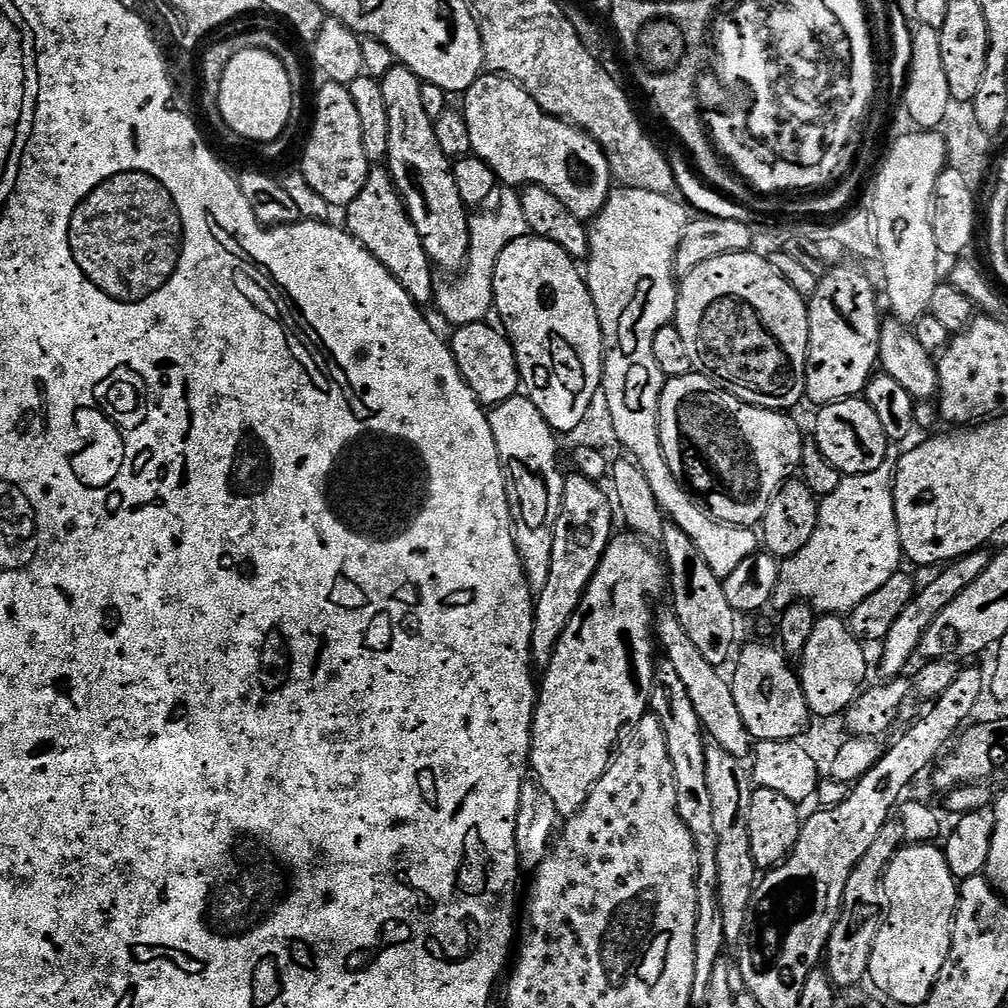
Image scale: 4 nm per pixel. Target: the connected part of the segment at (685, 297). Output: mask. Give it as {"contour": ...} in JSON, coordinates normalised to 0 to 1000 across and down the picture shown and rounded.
{"contour":[[[753,249],[745,250],[725,250],[719,254],[712,256],[704,256],[700,260],[696,260],[696,264],[688,264],[688,268],[685,268],[685,272],[681,272],[673,282],[671,291],[671,312],[669,320],[673,331],[677,331],[677,335],[681,338],[681,348],[685,351],[685,359],[688,366],[694,372],[704,375],[715,385],[719,385],[724,391],[731,393],[736,399],[747,401],[750,405],[763,405],[769,409],[782,409],[790,405],[794,401],[794,396],[799,396],[802,388],[802,336],[804,335],[804,319],[802,318],[802,303],[799,295],[792,292],[792,288],[788,288],[788,284],[784,284],[784,280],[780,280],[780,276],[776,276],[776,272],[772,272],[772,268],[768,268],[765,257],[758,258],[752,252]]]}

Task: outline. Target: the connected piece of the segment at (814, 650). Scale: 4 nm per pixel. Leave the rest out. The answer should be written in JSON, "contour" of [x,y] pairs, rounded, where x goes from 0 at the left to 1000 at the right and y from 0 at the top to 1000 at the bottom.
{"contour":[[[817,609],[811,614],[810,624],[808,629],[804,629],[804,637],[800,639],[796,652],[798,660],[792,663],[794,680],[798,682],[798,689],[802,692],[807,711],[826,711],[840,707],[842,700],[853,691],[858,682],[857,674],[861,671],[861,651],[857,648],[857,643],[858,640],[846,631],[840,618],[832,610]]]}

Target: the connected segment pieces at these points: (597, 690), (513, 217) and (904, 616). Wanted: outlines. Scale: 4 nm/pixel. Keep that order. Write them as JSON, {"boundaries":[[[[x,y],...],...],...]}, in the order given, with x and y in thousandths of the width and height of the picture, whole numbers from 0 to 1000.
{"boundaries":[[[[615,530],[608,531],[607,537],[603,539],[603,544],[599,547],[597,558],[593,562],[589,573],[585,573],[583,583],[579,586],[579,592],[573,601],[573,605],[569,605],[569,609],[565,613],[562,625],[558,625],[558,633],[554,633],[554,641],[546,653],[544,662],[539,664],[538,674],[534,679],[532,707],[528,713],[528,753],[526,755],[526,762],[530,767],[531,777],[535,778],[537,784],[548,793],[549,803],[551,803],[555,809],[557,806],[557,811],[560,812],[569,810],[572,806],[577,804],[579,798],[587,788],[587,781],[589,781],[601,768],[604,758],[606,758],[609,753],[609,747],[612,745],[611,737],[615,734],[615,725],[617,725],[622,718],[627,718],[627,720],[634,719],[635,713],[644,709],[645,706],[647,680],[649,678],[649,659],[647,663],[647,639],[649,643],[649,598],[647,599],[647,595],[653,594],[658,587],[660,590],[661,560],[654,551],[651,553],[650,550],[643,545],[646,543],[644,543],[640,537],[636,536],[634,532],[630,530],[618,531],[619,532],[615,532]]],[[[504,185],[497,186],[487,202],[488,206],[481,205],[476,208],[481,210],[476,210],[473,214],[471,211],[467,215],[468,244],[464,247],[464,260],[458,267],[458,273],[452,276],[457,278],[452,278],[449,282],[437,280],[433,284],[431,306],[434,306],[448,323],[474,321],[485,316],[484,310],[486,313],[490,306],[490,264],[494,264],[494,252],[498,252],[498,248],[506,244],[506,240],[525,233],[515,189]]],[[[969,546],[961,552],[945,556],[938,563],[937,568],[928,578],[910,586],[903,601],[899,601],[899,605],[895,605],[891,617],[887,617],[887,621],[883,621],[883,629],[875,637],[877,648],[874,649],[873,655],[877,658],[878,669],[881,670],[878,672],[889,673],[896,668],[893,666],[904,657],[905,650],[913,647],[913,638],[921,622],[931,613],[931,609],[935,609],[935,605],[938,605],[938,601],[942,601],[942,597],[946,597],[950,593],[950,589],[954,589],[954,585],[961,583],[980,564],[980,559],[983,558],[984,553],[983,547]]]]}

